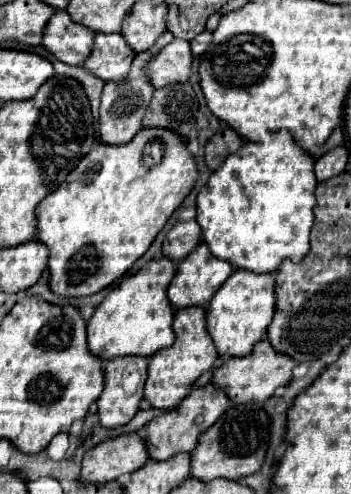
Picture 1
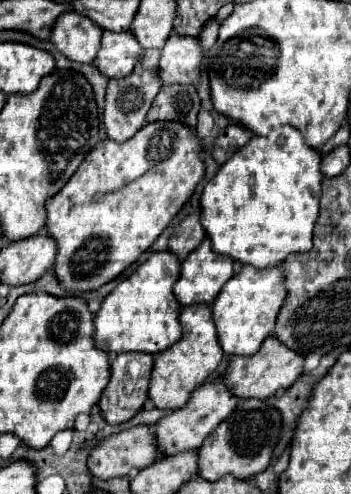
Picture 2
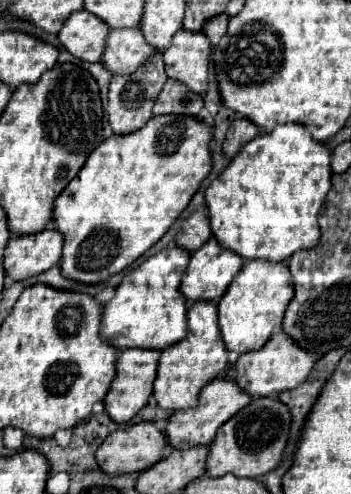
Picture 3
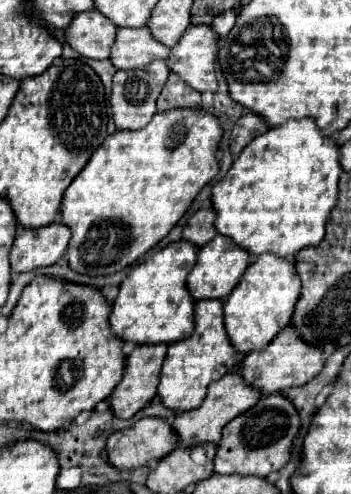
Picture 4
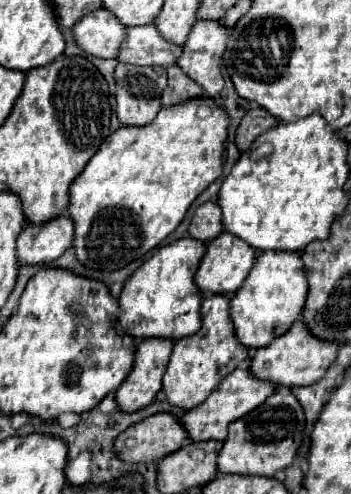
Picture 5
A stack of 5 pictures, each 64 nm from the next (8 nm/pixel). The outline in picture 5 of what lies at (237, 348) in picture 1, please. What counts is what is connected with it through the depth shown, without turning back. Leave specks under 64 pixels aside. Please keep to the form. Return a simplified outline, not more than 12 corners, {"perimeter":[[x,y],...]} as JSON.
{"perimeter":[[300,252],[258,254],[232,296],[248,348],[300,320],[308,278]]}

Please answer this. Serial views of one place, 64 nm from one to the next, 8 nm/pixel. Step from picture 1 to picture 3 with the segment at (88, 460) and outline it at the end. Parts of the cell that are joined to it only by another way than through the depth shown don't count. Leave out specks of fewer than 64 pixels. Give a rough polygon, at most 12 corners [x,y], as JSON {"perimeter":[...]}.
{"perimeter":[[154,422],[108,434],[104,472],[148,470],[170,444]]}

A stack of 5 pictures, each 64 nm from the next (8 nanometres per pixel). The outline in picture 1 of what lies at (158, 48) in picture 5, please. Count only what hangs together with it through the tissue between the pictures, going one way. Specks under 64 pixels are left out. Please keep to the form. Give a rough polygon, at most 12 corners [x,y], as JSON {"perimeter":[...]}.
{"perimeter":[[98,32],[84,66],[104,82],[124,80],[134,50],[120,32]]}

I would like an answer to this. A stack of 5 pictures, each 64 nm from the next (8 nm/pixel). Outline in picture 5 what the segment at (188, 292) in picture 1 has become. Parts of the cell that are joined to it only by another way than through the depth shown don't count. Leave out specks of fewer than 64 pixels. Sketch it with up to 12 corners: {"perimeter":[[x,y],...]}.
{"perimeter":[[232,232],[210,240],[196,284],[204,294],[232,294],[256,250]]}

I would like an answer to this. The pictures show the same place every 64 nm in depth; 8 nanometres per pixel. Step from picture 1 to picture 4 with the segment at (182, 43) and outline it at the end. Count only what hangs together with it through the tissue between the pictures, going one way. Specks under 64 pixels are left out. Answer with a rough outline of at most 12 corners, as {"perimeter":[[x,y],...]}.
{"perimeter":[[190,26],[168,68],[198,92],[216,92],[218,34]]}

